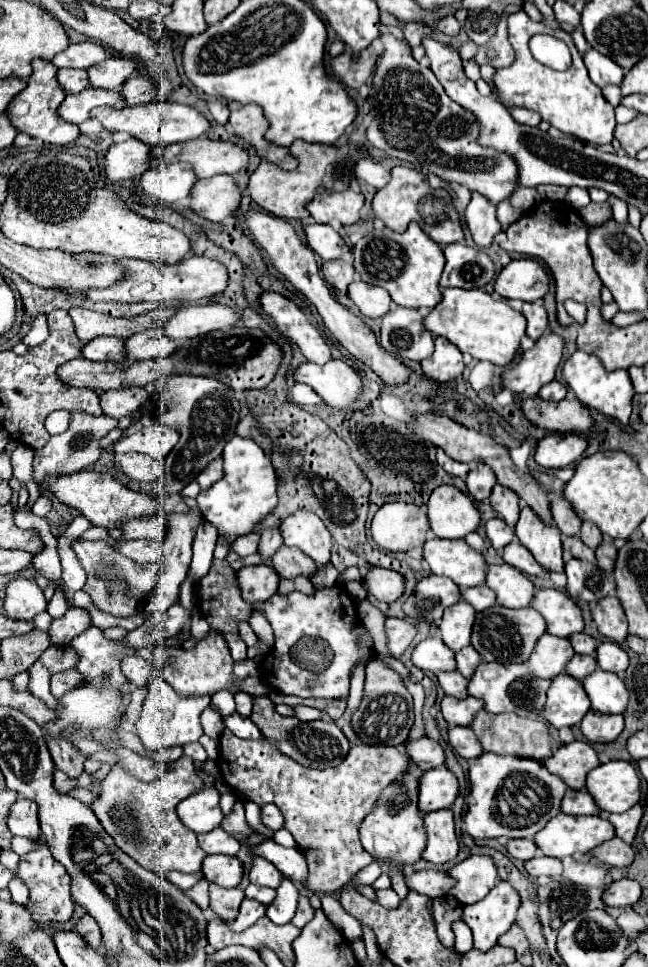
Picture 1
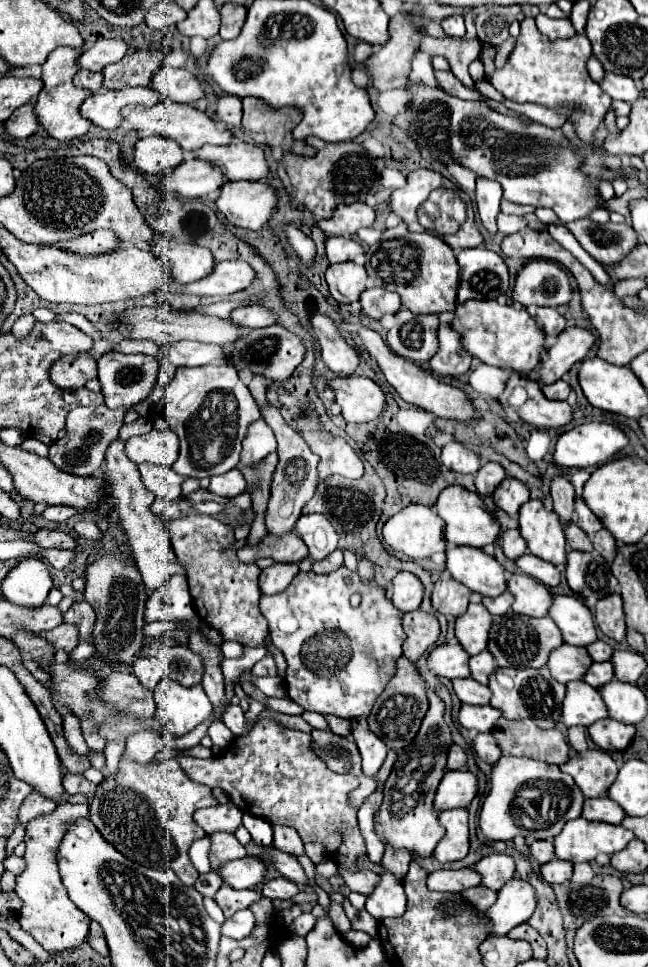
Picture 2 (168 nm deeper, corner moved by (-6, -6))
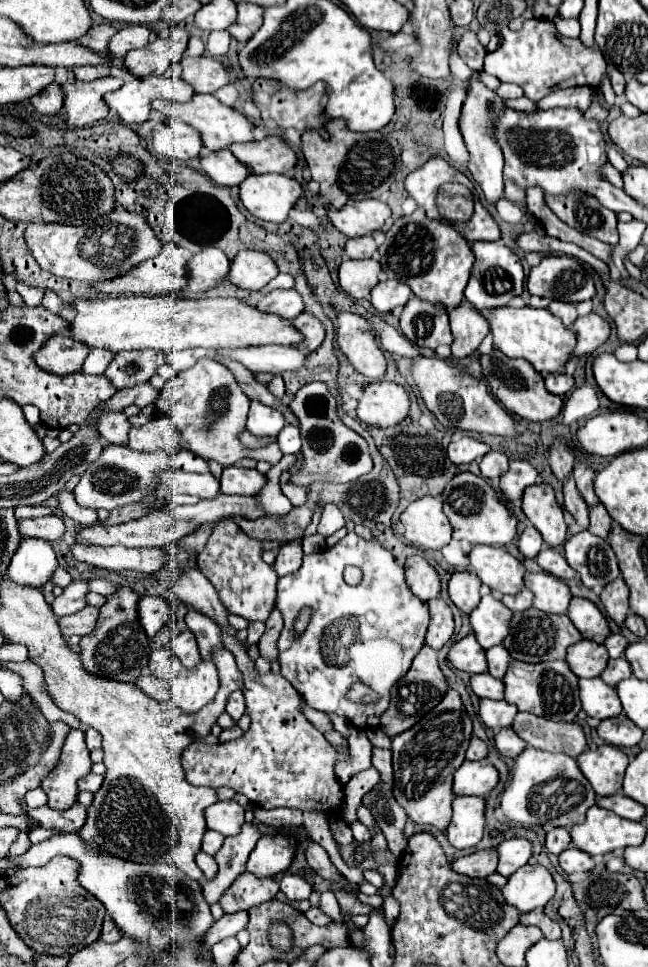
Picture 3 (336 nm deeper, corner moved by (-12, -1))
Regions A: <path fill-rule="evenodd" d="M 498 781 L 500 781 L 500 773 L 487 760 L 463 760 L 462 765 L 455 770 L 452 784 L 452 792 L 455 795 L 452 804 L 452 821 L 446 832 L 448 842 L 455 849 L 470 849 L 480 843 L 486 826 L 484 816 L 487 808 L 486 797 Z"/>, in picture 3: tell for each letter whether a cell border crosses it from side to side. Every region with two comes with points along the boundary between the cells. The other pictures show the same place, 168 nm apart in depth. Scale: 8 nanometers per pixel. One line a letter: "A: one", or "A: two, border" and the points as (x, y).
A: two, border (455, 796), (476, 795), (485, 797)

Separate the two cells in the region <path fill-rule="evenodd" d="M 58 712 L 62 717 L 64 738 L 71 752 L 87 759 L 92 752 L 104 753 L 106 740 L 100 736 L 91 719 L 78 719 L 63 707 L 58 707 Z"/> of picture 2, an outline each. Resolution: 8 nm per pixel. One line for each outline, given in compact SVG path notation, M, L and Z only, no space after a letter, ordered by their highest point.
M58 707L58 712L62 717L63 734L69 749L76 755L89 759L92 755L92 750L90 750L83 738L80 719L63 707Z
M86 717L80 719L80 728L83 734L83 738L87 743L87 746L94 753L104 753L106 747L106 740L100 736L97 728L94 726L94 722Z

